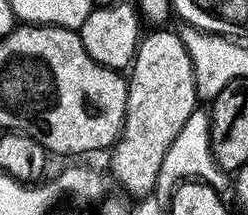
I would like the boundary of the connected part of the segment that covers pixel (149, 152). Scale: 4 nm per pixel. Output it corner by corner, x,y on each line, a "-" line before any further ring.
159,28
142,39
139,50
135,53
135,65
129,74
127,84
127,115
123,125
123,135
113,147
111,170
117,181
123,185
127,194
135,198
147,198
159,189
161,168
165,164
165,156
169,156
169,148
173,148
173,140
181,136
181,128
189,124
189,116
200,109
201,101
197,92
193,60
178,33
170,34
169,29

